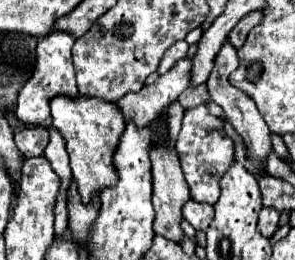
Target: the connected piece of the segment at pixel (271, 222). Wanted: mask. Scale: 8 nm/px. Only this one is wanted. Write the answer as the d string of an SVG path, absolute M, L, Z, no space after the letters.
M263 207L259 213L259 231L263 237L271 239L279 227L279 211Z

